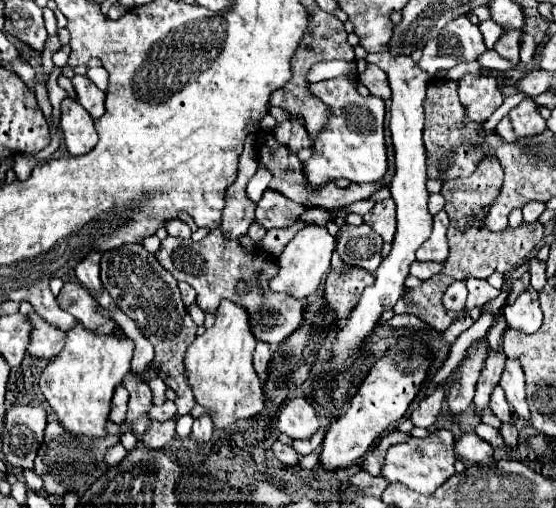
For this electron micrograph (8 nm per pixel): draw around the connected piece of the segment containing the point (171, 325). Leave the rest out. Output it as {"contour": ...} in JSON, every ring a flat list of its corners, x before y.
{"contour":[[127,243,119,249,105,251,101,257,101,281,103,281,103,287,109,291,109,295,115,299,117,307,125,315,129,315,137,323,141,333,155,345,153,363,159,365,159,377,165,381,169,389,177,393,175,419,165,423,153,421,147,433,143,433,143,441,147,447,163,447,175,437,175,421,187,415,195,407,191,387,187,385,183,357,185,357,187,345,195,339,197,325,193,323,193,319,189,317,181,301,177,279,169,271,165,271,155,259,155,255,149,253,141,243]]}

